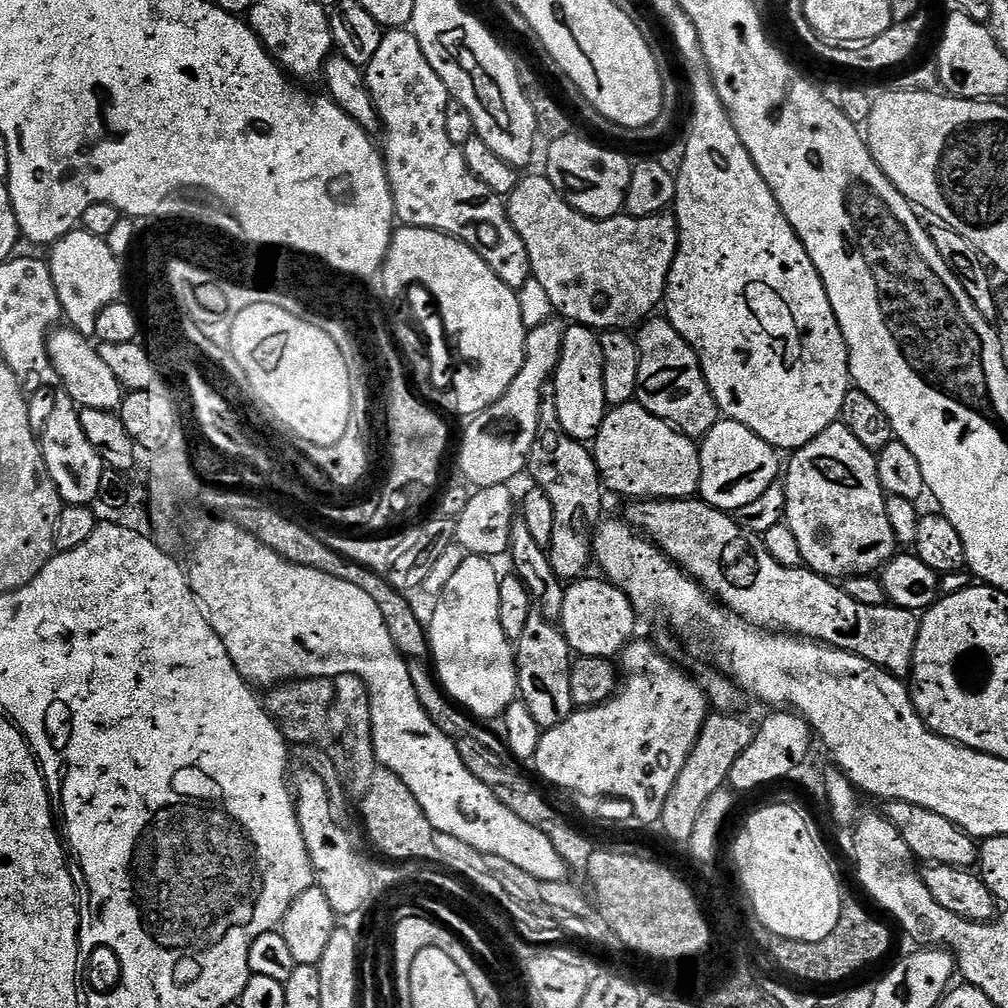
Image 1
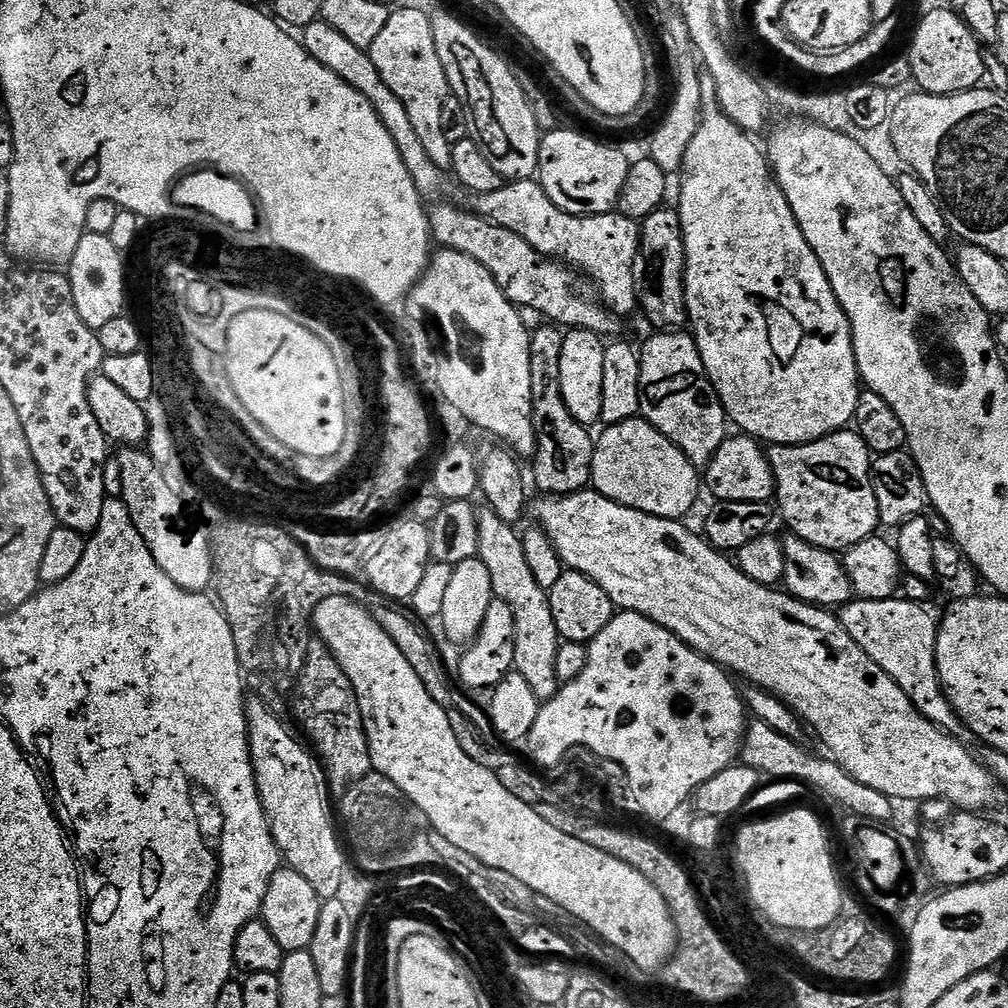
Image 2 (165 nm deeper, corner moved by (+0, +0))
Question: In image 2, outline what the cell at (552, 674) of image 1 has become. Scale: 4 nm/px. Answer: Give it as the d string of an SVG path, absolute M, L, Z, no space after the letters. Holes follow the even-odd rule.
M489 506L477 511L478 518L478 550L476 555L490 570L490 586L493 597L510 606L514 610L514 671L526 678L530 690L541 702L554 698L562 685L554 670L554 658L558 658L562 638L558 634L558 626L554 626L554 614L550 610L548 589L538 586L530 566L526 562L526 554L522 551L521 533L511 524L498 518L498 514Z

